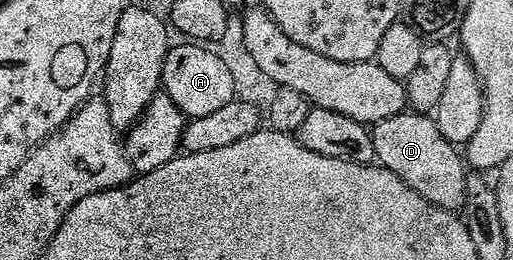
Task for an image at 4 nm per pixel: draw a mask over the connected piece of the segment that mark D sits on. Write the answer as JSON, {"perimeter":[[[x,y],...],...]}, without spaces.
{"perimeter":[[[404,112],[379,122],[373,127],[373,137],[378,165],[396,174],[432,206],[452,212],[462,211],[467,199],[469,170],[464,155],[441,136],[434,117],[426,113]]]}

